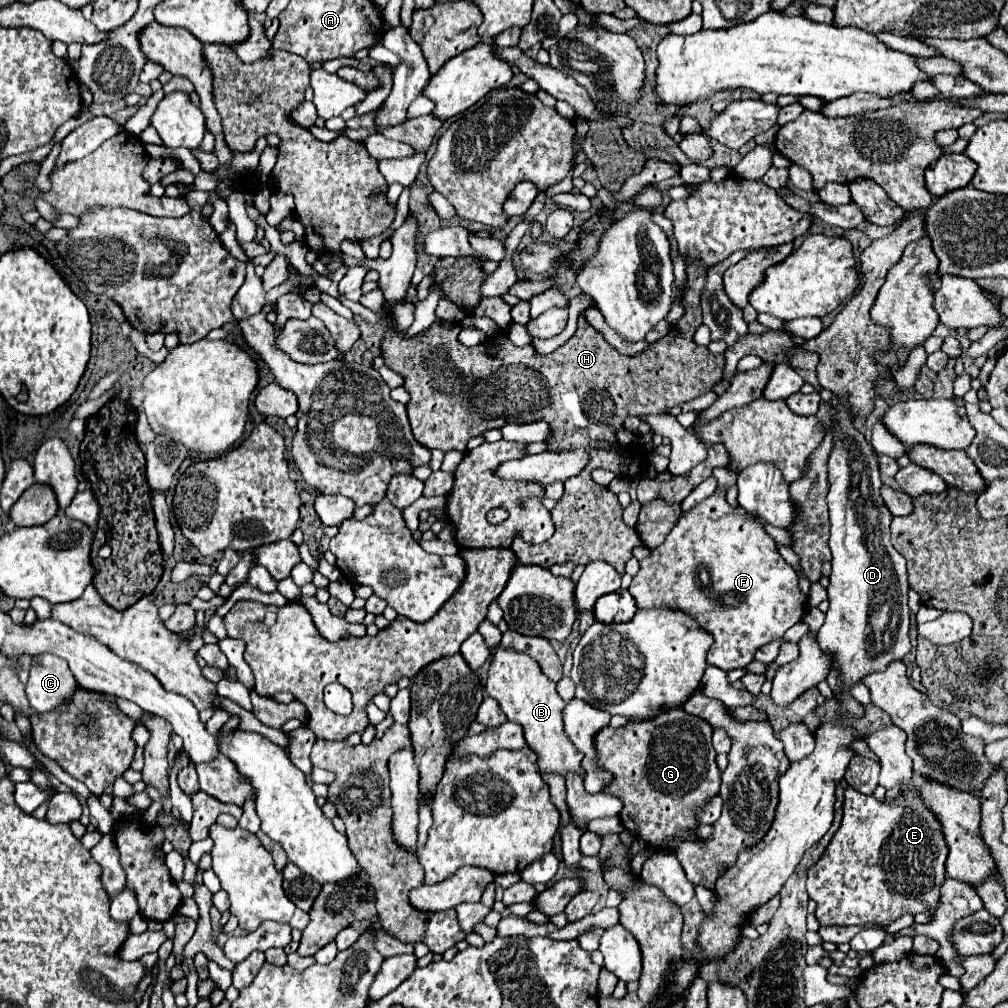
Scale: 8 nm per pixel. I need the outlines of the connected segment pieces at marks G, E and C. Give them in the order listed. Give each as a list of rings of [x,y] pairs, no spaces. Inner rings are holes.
[[[676,708],[652,720],[628,722],[620,728],[606,726],[596,736],[596,752],[600,766],[614,774],[612,784],[604,792],[614,794],[624,802],[620,820],[632,836],[644,840],[652,850],[676,850],[682,840],[696,838],[690,830],[698,826],[694,820],[694,810],[718,794],[722,776],[716,764],[716,750],[712,750],[712,726],[706,720]]]
[[[908,782],[908,790],[902,790],[894,800],[876,800],[874,796],[864,796],[848,786],[844,790],[842,824],[822,858],[808,870],[806,888],[810,898],[818,904],[816,918],[822,926],[888,926],[904,914],[936,910],[940,886],[946,878],[946,856],[948,846],[944,842],[940,820],[924,806],[924,800],[912,782]]]
[[[40,654],[32,662],[30,678],[26,684],[26,698],[30,706],[44,714],[62,706],[76,686],[76,680],[62,658],[54,654]]]

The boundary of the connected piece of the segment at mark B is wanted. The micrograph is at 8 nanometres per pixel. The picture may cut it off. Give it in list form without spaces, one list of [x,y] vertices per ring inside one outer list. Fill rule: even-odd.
[[[496,646],[492,650],[486,692],[492,698],[496,698],[496,702],[500,704],[500,708],[508,720],[518,722],[524,728],[528,746],[532,750],[536,750],[536,754],[540,756],[540,760],[538,760],[540,772],[566,774],[568,770],[572,770],[572,772],[584,774],[580,768],[584,754],[580,754],[580,750],[576,750],[576,746],[564,732],[564,724],[562,724],[564,700],[558,696],[556,684],[552,684],[552,680],[546,678],[546,674],[540,670],[536,660],[532,660],[530,656],[520,654],[512,648]]]

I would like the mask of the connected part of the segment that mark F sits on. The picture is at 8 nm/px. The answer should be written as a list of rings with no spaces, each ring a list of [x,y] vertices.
[[[716,488],[710,498],[704,498],[688,512],[682,512],[676,526],[668,532],[668,538],[658,548],[652,548],[648,558],[640,560],[640,570],[632,578],[628,590],[636,598],[638,608],[674,608],[694,618],[714,636],[708,664],[724,672],[748,666],[758,648],[782,638],[784,632],[798,624],[806,612],[806,596],[798,586],[796,572],[778,554],[778,548],[766,534],[760,518],[740,506],[732,508],[726,502],[724,488]]]

